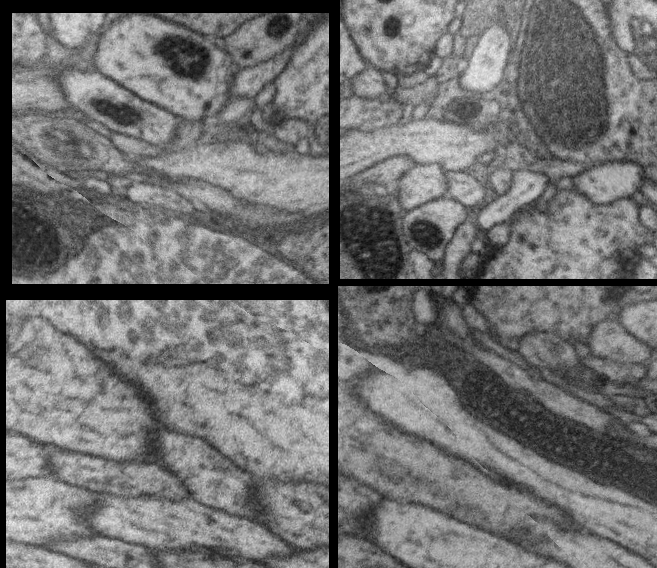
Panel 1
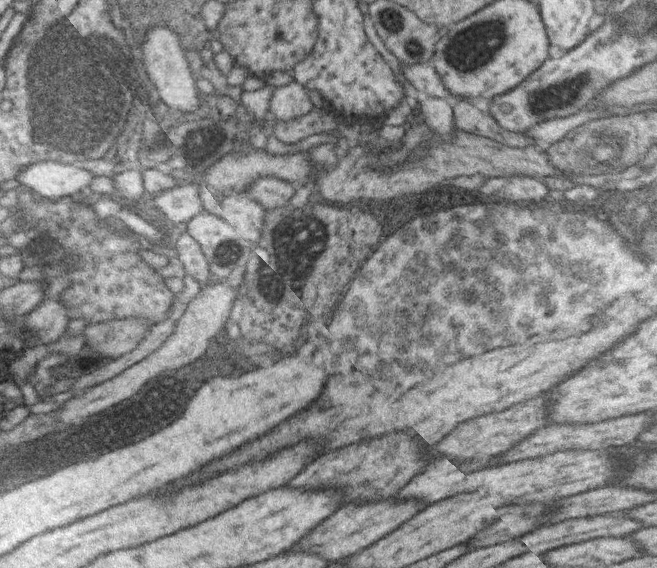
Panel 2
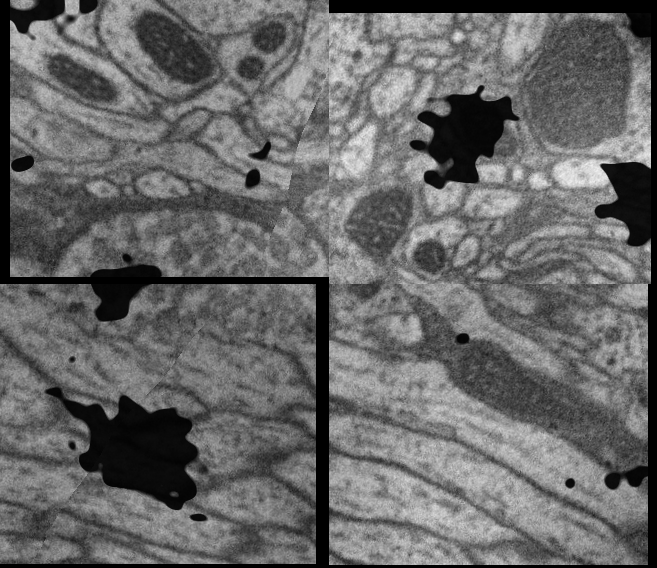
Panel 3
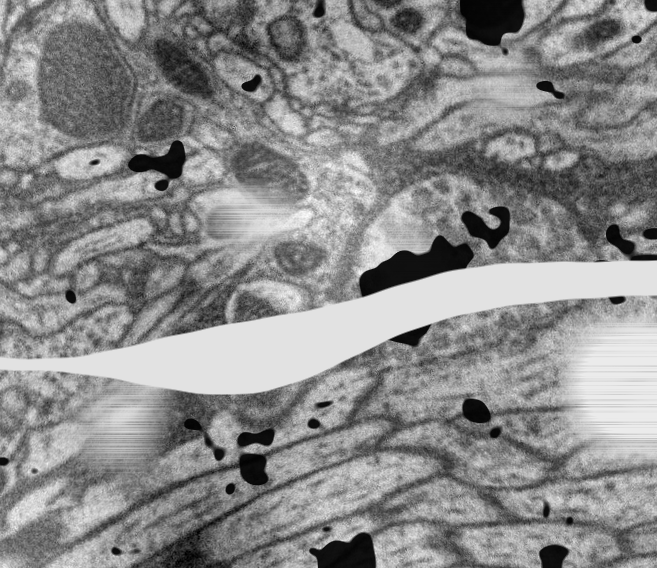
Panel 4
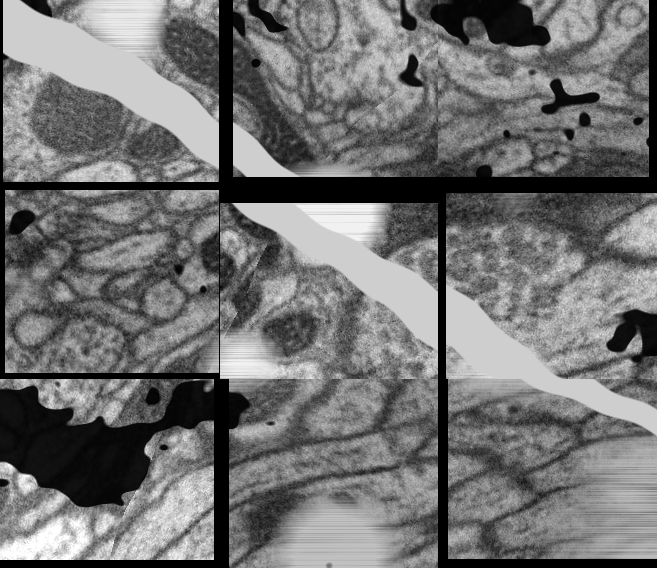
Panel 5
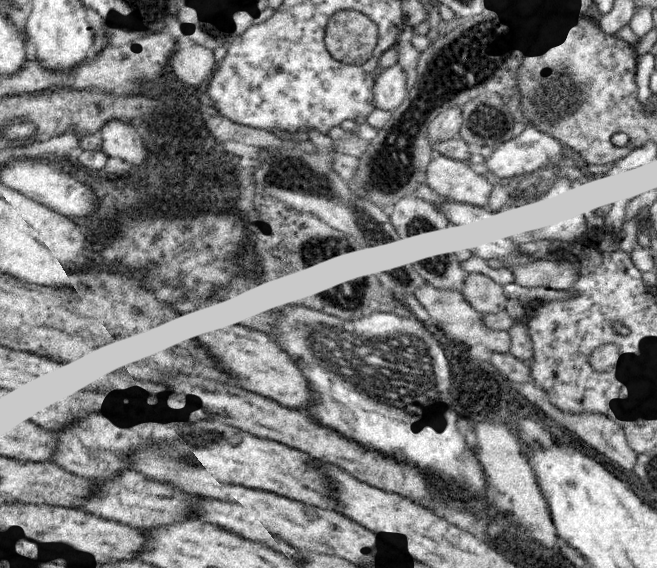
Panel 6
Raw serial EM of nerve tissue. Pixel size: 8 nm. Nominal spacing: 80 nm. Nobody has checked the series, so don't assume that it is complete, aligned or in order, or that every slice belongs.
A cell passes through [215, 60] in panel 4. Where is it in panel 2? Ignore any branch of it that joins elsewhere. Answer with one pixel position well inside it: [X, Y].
[293, 101]

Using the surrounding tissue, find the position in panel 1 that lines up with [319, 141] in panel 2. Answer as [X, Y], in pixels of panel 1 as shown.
[351, 128]

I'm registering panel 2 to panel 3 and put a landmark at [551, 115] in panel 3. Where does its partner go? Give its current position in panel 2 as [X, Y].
[104, 117]

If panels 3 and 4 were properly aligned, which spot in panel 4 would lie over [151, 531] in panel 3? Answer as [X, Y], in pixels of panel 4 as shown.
[500, 560]

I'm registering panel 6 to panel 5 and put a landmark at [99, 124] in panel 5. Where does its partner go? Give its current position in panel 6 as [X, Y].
[536, 99]

